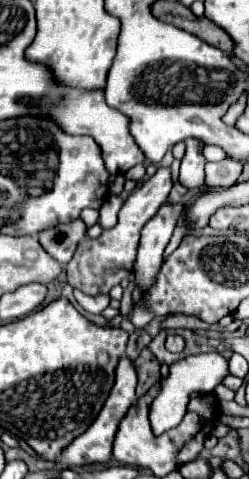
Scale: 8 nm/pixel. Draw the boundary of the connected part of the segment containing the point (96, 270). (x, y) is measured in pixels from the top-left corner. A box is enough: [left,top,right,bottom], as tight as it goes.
[65,167,171,295]

